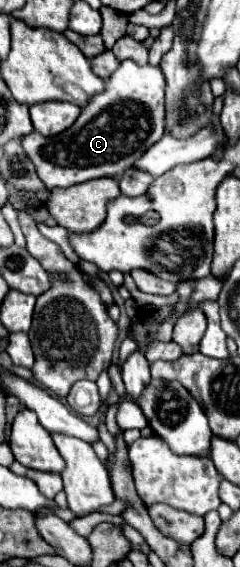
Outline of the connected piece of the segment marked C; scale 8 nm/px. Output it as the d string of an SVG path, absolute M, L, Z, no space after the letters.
M123 60L119 70L105 82L105 90L83 108L77 122L53 138L31 132L21 138L25 154L31 158L45 186L71 186L93 178L119 176L131 168L165 132L165 76L159 66L139 66Z

